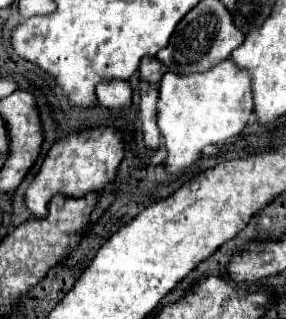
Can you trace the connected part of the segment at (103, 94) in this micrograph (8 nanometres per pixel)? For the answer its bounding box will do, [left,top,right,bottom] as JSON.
[95,79,131,109]

